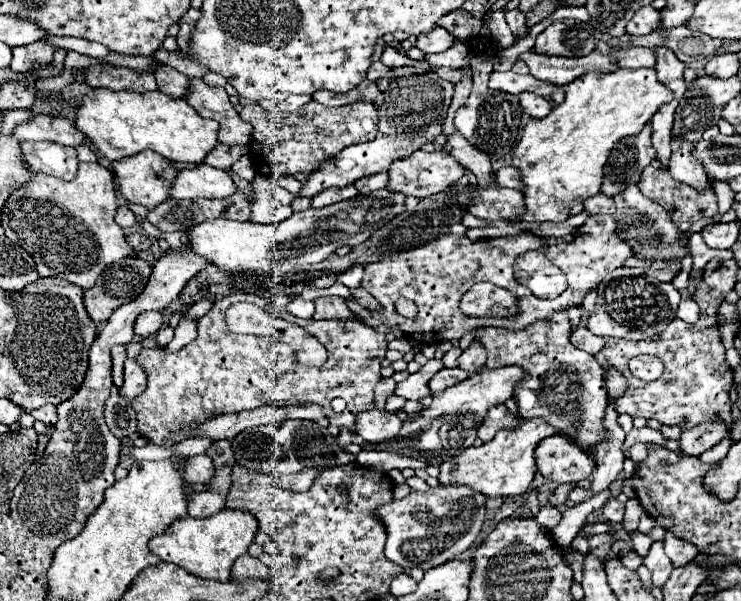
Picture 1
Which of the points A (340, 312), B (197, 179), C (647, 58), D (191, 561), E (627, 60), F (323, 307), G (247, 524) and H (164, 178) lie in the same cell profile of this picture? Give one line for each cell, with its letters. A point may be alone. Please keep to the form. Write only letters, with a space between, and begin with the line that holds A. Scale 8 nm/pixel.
A F
B
C E
D G
H

